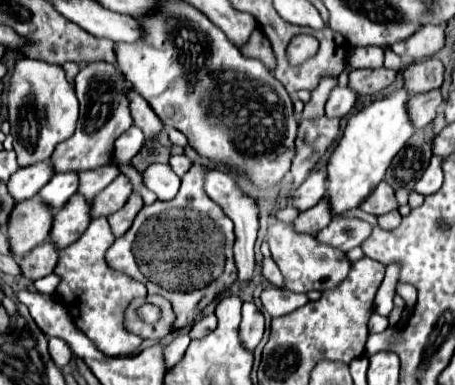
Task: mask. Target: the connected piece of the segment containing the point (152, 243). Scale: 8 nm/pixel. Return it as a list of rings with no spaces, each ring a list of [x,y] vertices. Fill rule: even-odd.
[[[195,160],[193,168],[181,178],[177,196],[169,202],[157,200],[151,206],[143,206],[129,232],[117,238],[107,250],[111,268],[144,282],[149,295],[161,294],[171,302],[175,312],[173,330],[191,326],[205,306],[209,306],[221,292],[229,290],[237,280],[233,258],[234,224],[205,194],[205,168],[209,166]],[[193,210],[209,216],[211,222],[197,220],[199,214],[193,214]]]

